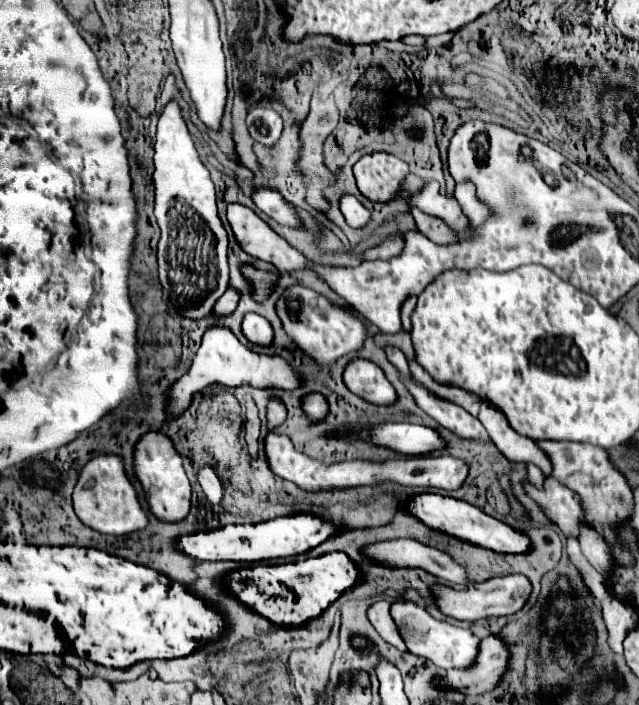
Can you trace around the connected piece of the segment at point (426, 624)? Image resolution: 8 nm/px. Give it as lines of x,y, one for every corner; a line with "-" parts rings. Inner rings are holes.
395,602
391,606
393,612
393,620
399,626
399,632
409,648
409,652
417,654
417,656
425,656
427,660
431,660
435,666
439,668
471,668
477,662
477,654
479,654
479,638
465,628
457,628
451,626
447,622
437,622
435,618
429,616
429,612
415,604
415,602

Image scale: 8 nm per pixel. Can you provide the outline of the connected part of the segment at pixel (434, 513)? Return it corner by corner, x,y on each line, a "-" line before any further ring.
421,494
421,496
413,496
409,500
407,510
431,528
437,528
441,532
447,532
451,536
457,536
471,544
489,548
499,554
529,554
529,550
531,550
531,542
525,532
519,532
519,530
511,528
509,524
485,514
477,506
471,506
469,502
463,502
457,498
449,498
449,496
441,496
441,494

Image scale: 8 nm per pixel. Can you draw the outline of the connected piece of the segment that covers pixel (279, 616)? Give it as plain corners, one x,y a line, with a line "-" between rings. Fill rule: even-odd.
329,552
319,558
289,564
241,568
225,578
225,586
233,596
279,626
301,626
319,618
321,612
325,612
343,592
351,590
359,582
361,570
345,552

